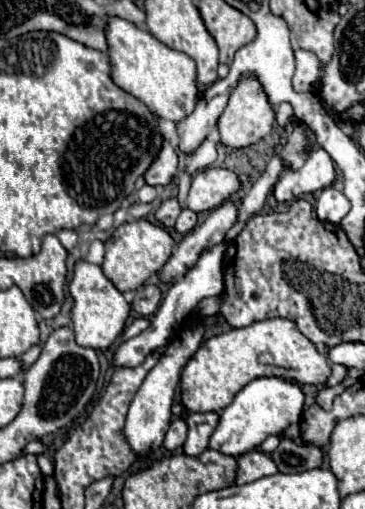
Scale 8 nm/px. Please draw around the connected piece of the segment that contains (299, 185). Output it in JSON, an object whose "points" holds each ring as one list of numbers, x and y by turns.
{"points":[[307,148,307,160,299,170,283,168,281,178,275,184,275,198,279,202,291,202,307,192,317,192,331,186,335,180,335,166,327,152]]}

